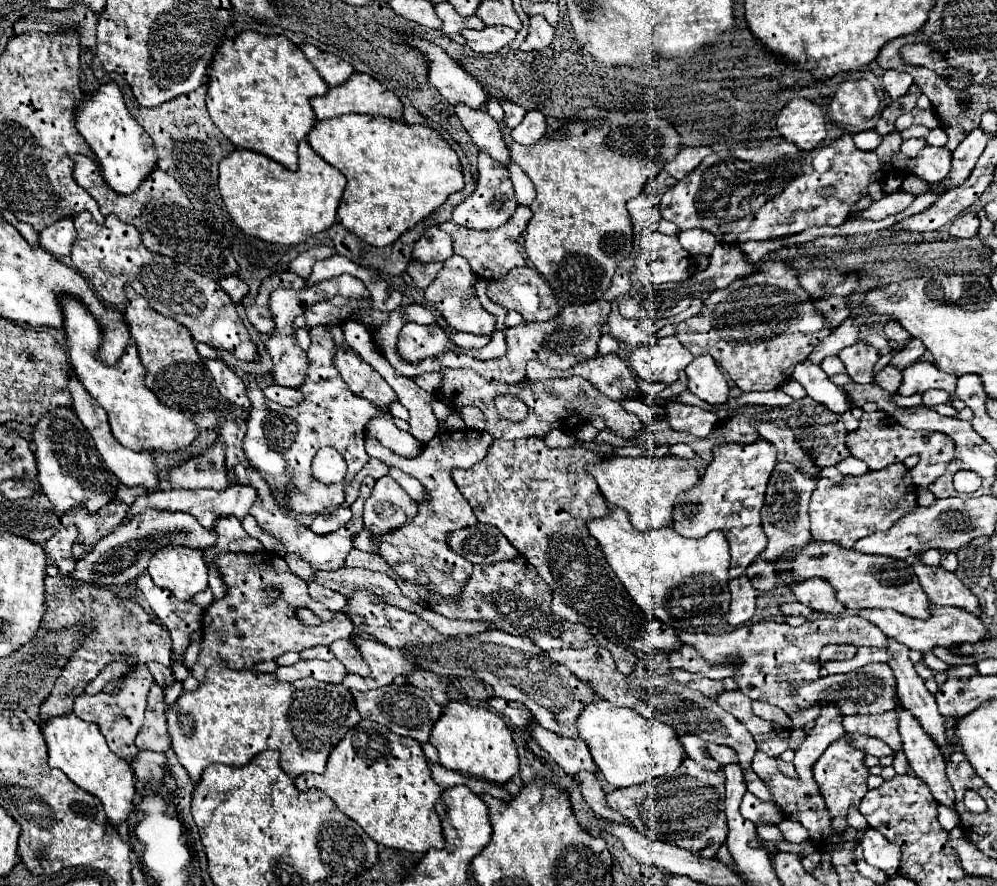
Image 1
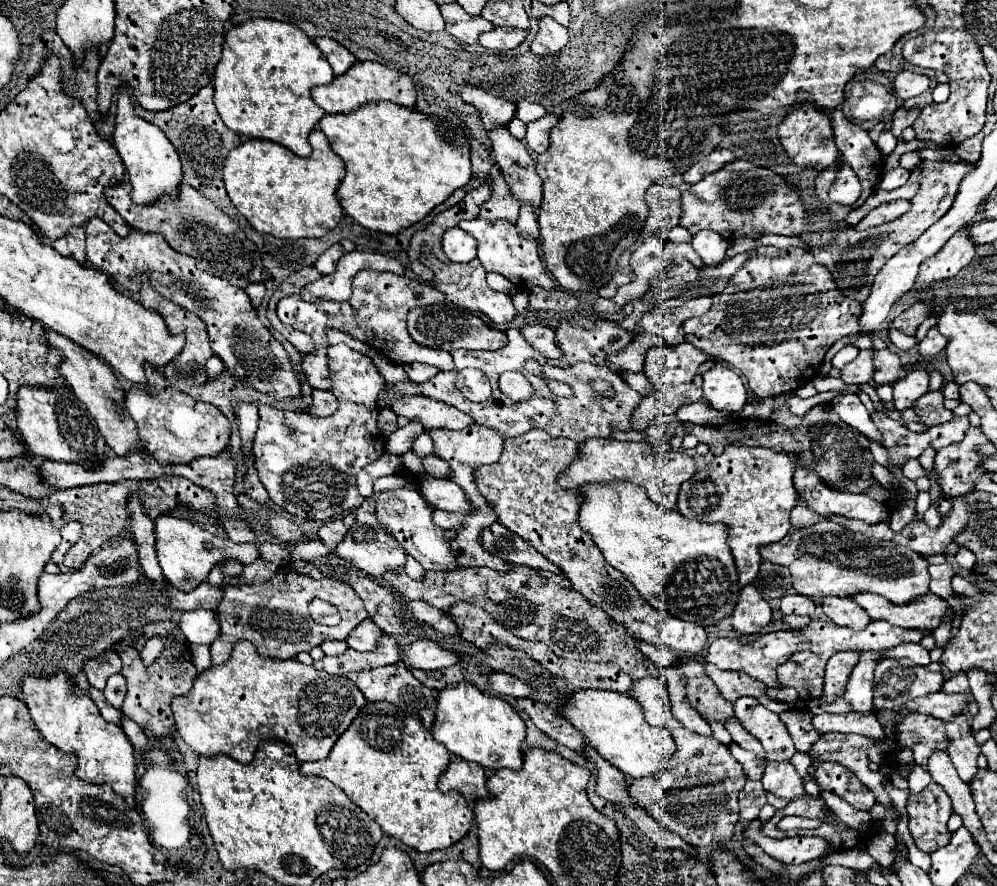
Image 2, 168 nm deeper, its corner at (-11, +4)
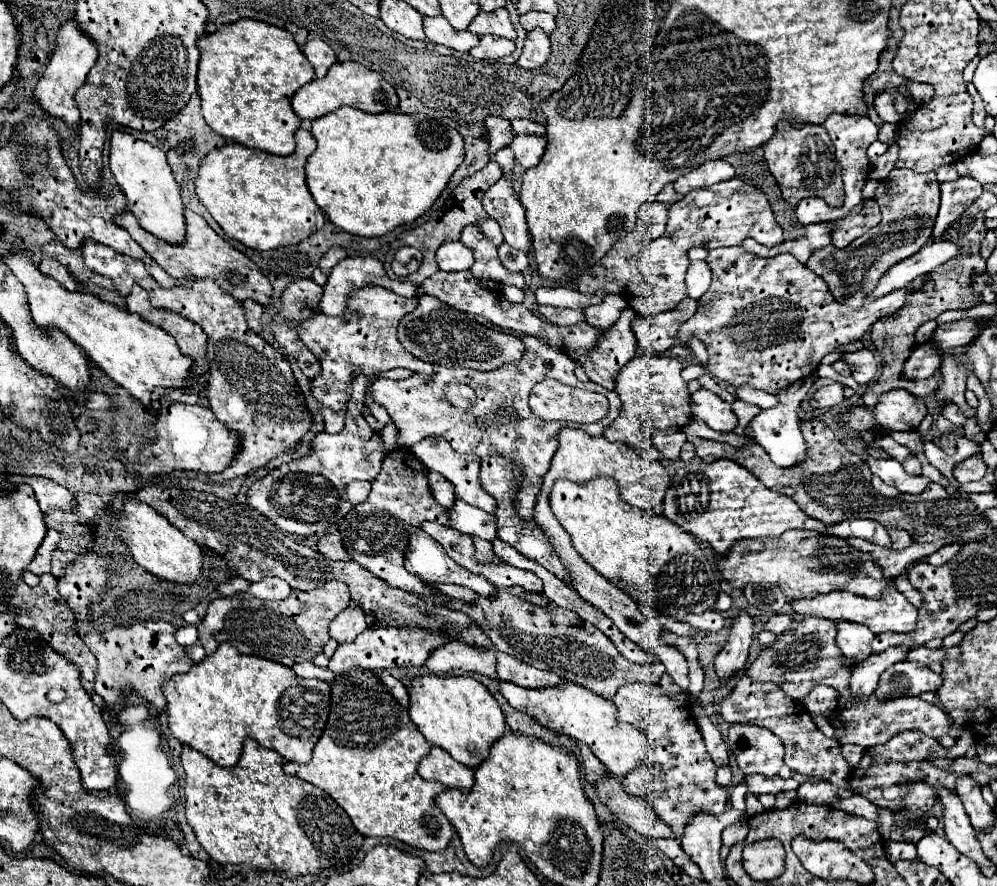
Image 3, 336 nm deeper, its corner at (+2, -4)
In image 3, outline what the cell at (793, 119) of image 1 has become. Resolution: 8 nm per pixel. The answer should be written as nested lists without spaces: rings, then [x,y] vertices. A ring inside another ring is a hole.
[[[778,121],[776,133],[764,143],[764,157],[788,203],[796,205],[810,195],[822,197],[830,207],[840,207],[844,203],[840,165],[834,157],[834,145],[822,125],[792,127],[788,121]]]

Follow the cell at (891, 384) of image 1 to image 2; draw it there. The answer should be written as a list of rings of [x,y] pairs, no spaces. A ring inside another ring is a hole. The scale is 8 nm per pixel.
[[[889,349],[873,351],[873,365],[875,365],[873,381],[881,383],[881,385],[891,383],[903,371],[903,365],[901,365],[899,357]]]

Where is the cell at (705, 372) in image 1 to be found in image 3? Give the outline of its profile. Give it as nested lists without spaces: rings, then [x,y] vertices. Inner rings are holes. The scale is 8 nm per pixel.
[[[704,387],[692,395],[692,415],[714,431],[732,431],[738,423],[730,403]]]

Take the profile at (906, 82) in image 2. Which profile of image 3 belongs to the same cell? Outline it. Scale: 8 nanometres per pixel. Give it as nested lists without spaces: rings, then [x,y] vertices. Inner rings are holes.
[[[888,91],[880,93],[874,99],[874,109],[882,117],[882,121],[888,121],[888,123],[898,123],[900,121],[900,115],[894,109],[894,95],[888,93]]]

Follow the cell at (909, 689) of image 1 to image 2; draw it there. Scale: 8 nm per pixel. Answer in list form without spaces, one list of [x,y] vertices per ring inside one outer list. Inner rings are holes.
[[[965,715],[955,717],[951,723],[945,723],[945,727],[949,729],[949,749],[947,749],[947,753],[953,761],[959,777],[965,783],[971,783],[975,773],[979,771],[977,757],[979,757],[981,749],[973,739],[969,717],[965,717]]]

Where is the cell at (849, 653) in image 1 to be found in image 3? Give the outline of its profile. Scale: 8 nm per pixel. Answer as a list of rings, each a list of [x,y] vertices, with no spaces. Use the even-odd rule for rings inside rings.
[[[816,685],[808,697],[804,697],[802,705],[812,719],[828,719],[828,713],[836,709],[836,691],[828,685]]]

